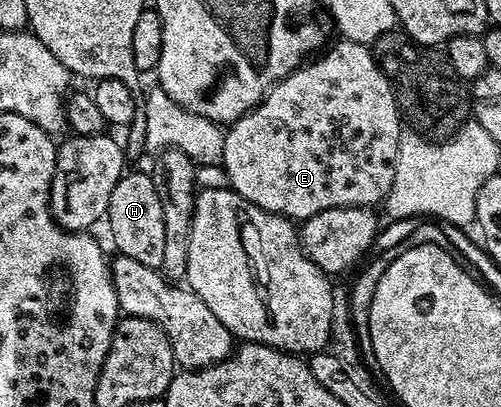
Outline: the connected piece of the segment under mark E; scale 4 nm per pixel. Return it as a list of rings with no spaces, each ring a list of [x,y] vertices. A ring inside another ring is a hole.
[[[341,39],[332,49],[321,51],[311,62],[305,62],[294,69],[285,80],[280,80],[264,95],[256,107],[251,108],[241,120],[227,125],[224,133],[223,168],[228,175],[228,183],[232,191],[237,192],[246,202],[258,206],[267,212],[286,216],[293,222],[309,220],[314,214],[331,208],[372,208],[376,203],[388,200],[388,191],[394,182],[394,170],[398,158],[402,121],[400,111],[396,108],[396,99],[392,93],[392,83],[382,74],[376,65],[376,58],[371,47],[366,44],[355,44],[352,40]]]

